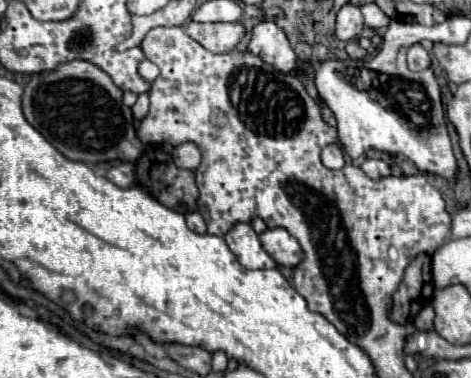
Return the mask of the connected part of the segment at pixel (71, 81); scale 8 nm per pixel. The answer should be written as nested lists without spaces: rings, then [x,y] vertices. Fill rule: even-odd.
[[[73,60],[67,64],[59,64],[51,72],[31,76],[23,92],[23,114],[27,116],[27,122],[47,140],[51,140],[51,144],[69,160],[83,160],[87,164],[99,164],[109,160],[135,162],[143,154],[143,142],[137,138],[131,108],[123,106],[121,96],[121,88],[117,88],[101,68],[85,60]]]

